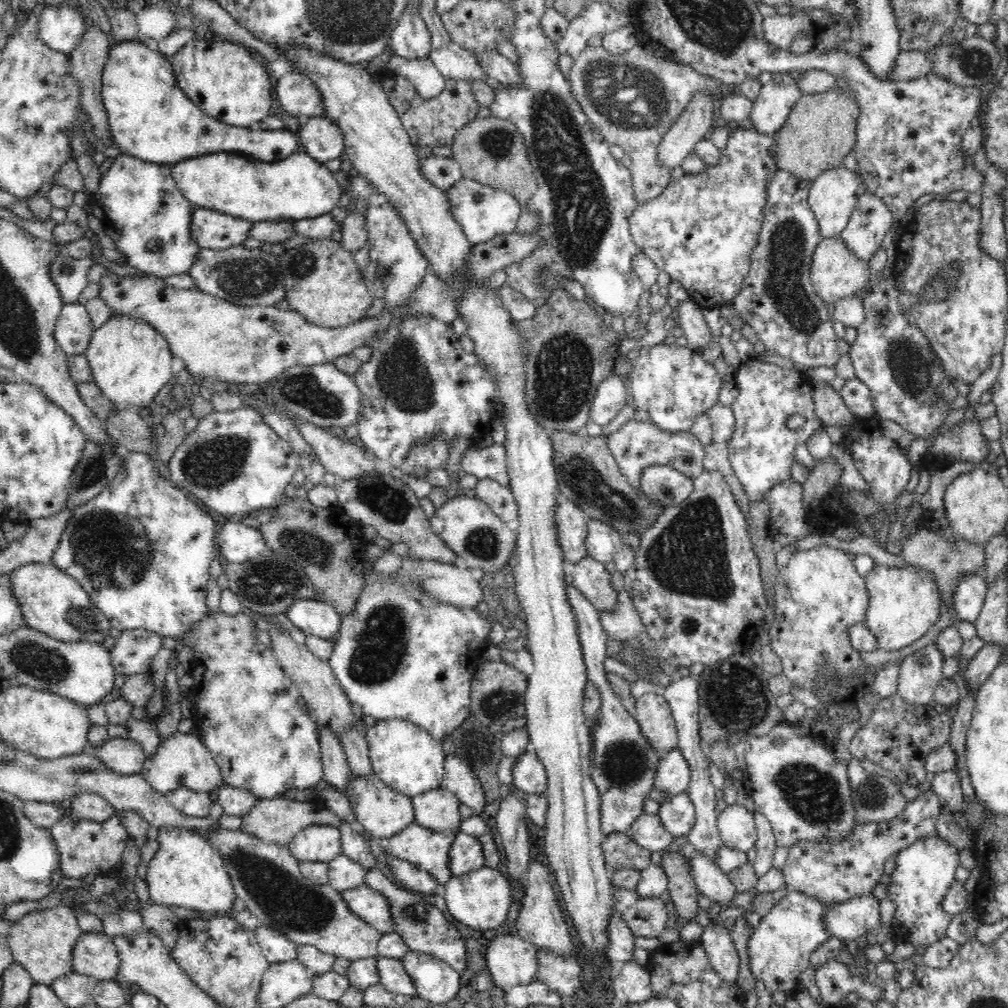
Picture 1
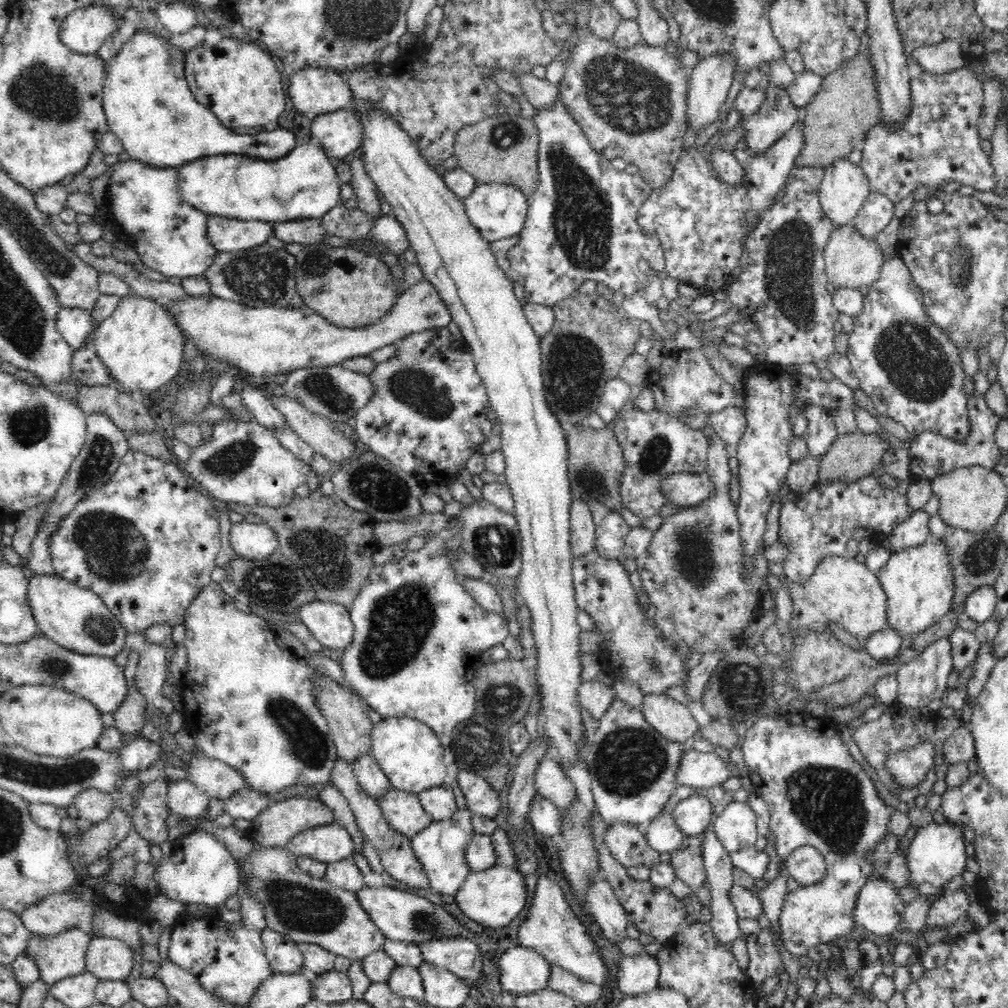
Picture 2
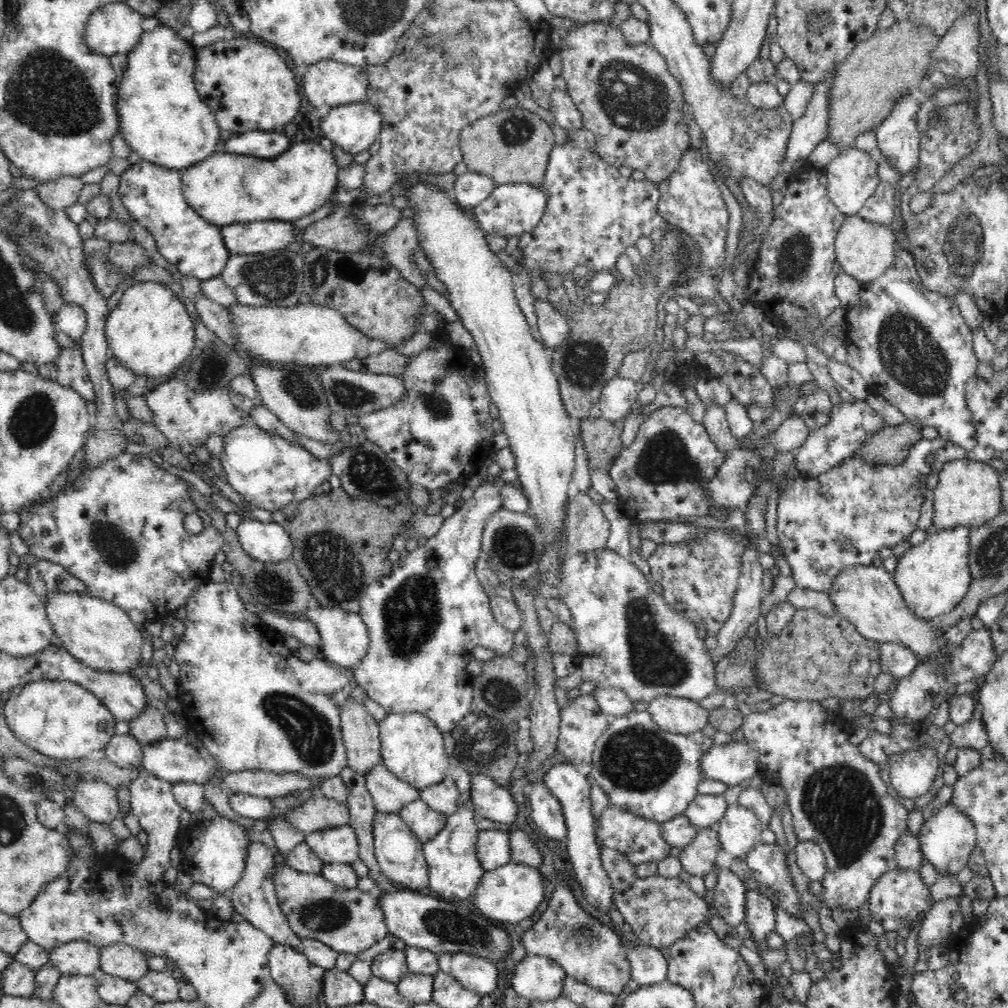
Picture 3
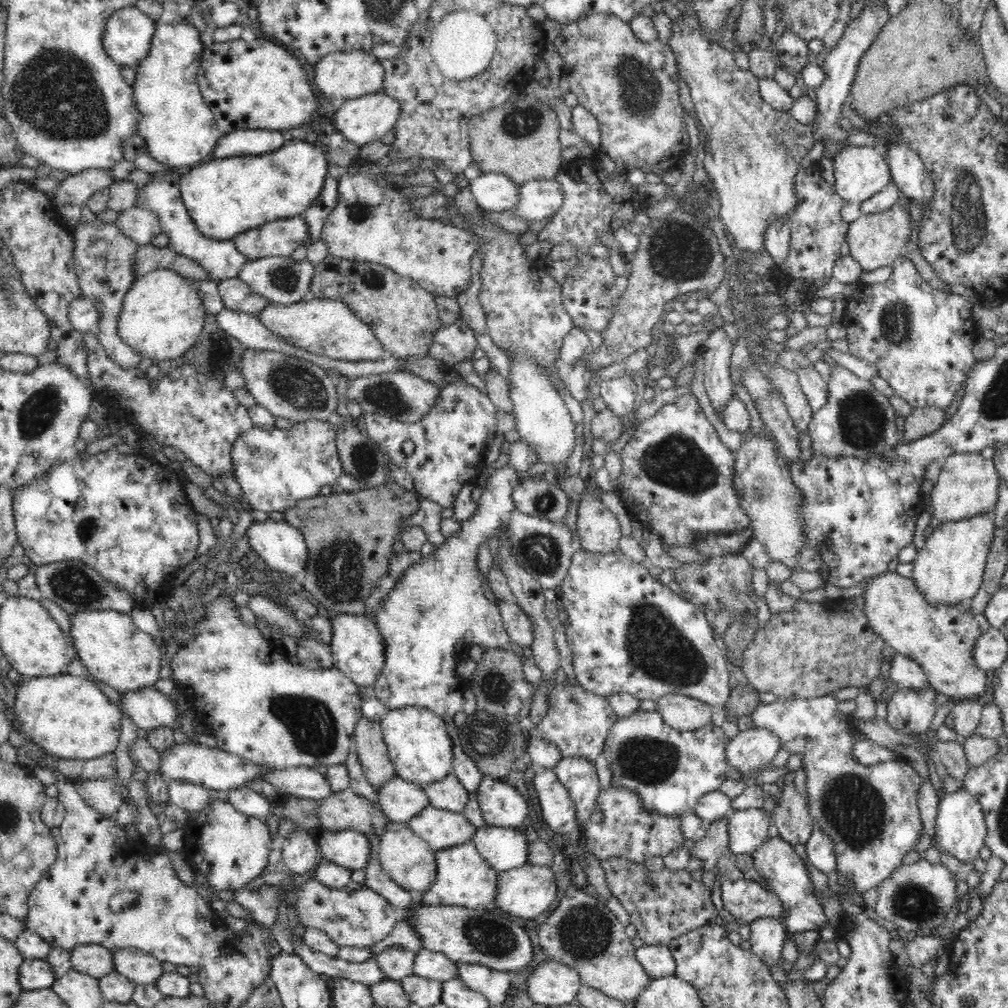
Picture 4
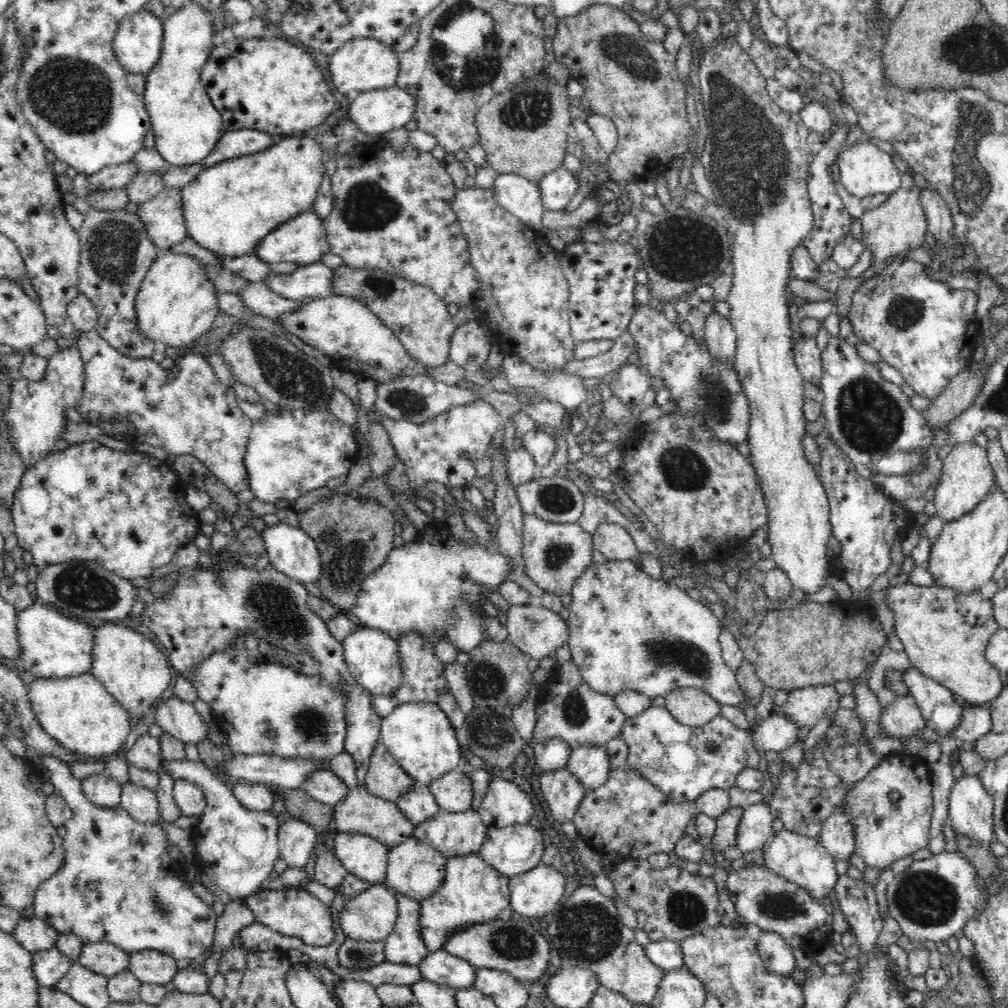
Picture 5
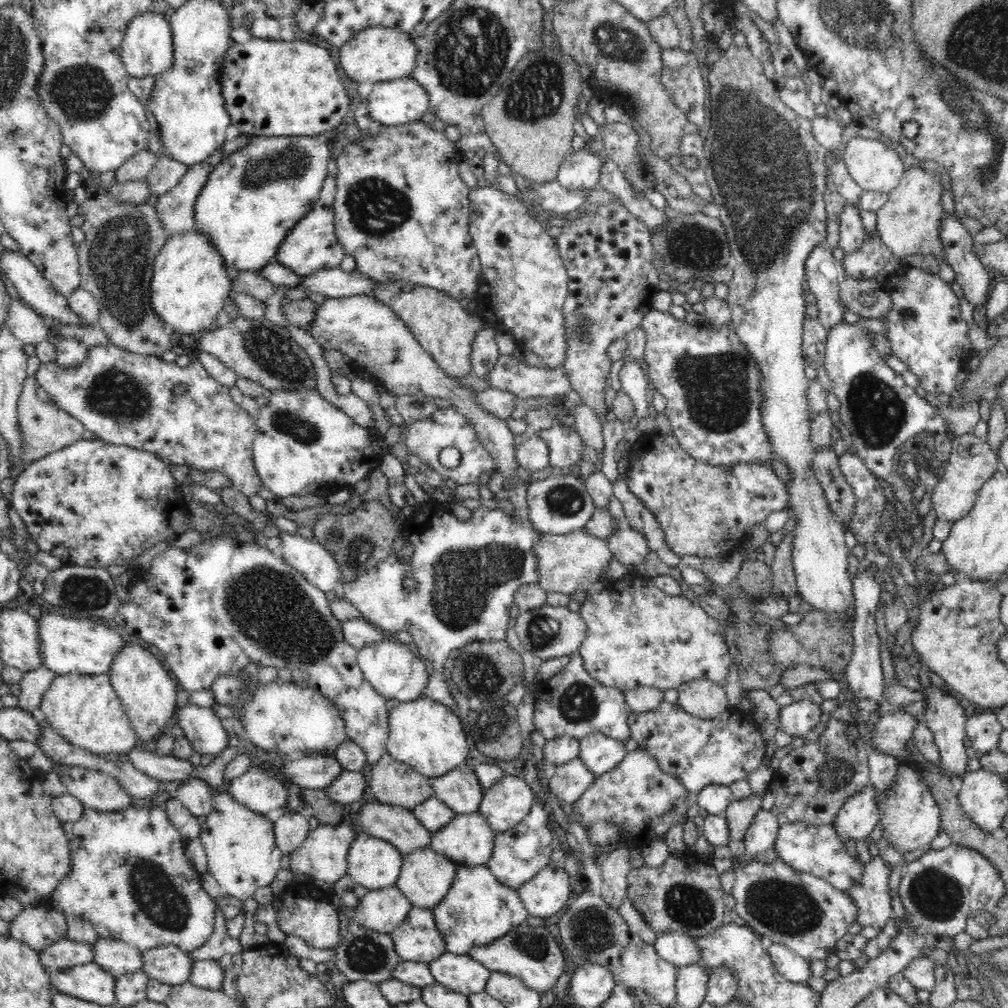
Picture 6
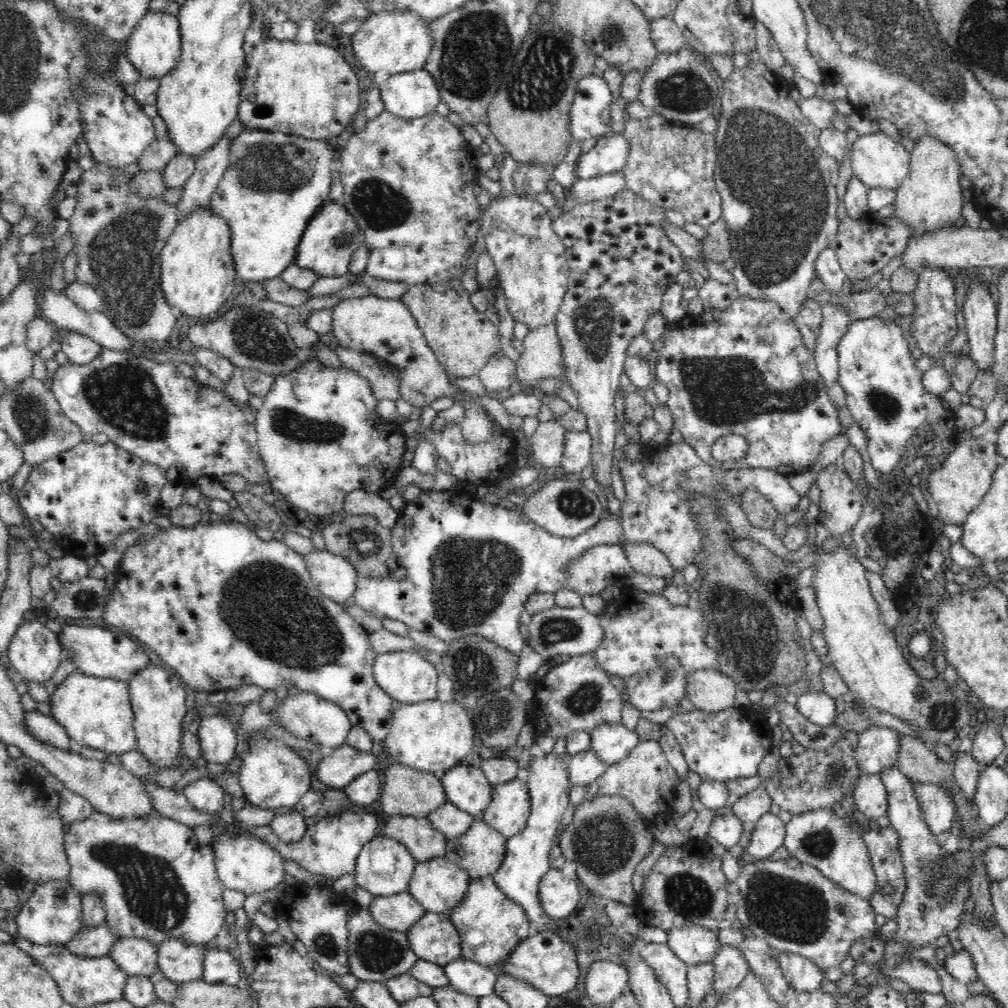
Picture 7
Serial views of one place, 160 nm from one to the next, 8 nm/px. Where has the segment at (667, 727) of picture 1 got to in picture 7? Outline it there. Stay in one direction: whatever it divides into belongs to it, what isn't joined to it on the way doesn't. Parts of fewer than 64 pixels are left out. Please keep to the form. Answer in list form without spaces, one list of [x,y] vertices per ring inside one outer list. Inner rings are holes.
[[[718,669],[696,670],[687,676],[687,698],[697,709],[720,712],[736,700],[737,685]]]

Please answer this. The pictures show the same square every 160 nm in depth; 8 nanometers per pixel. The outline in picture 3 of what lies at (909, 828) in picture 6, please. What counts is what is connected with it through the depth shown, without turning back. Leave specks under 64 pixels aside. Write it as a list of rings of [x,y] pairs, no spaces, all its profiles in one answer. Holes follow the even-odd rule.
[[[784,699],[772,709],[758,712],[753,710],[741,724],[743,742],[747,742],[758,753],[758,763],[762,761],[759,777],[774,785],[782,785],[786,791],[786,801],[794,821],[797,842],[813,840],[821,846],[827,862],[822,877],[824,892],[818,896],[830,909],[860,910],[878,880],[886,872],[897,868],[895,842],[908,830],[908,814],[904,805],[888,794],[888,787],[880,777],[881,768],[867,760],[859,752],[859,746],[848,741],[843,730],[846,719],[835,712],[825,711],[820,702],[814,700]]]

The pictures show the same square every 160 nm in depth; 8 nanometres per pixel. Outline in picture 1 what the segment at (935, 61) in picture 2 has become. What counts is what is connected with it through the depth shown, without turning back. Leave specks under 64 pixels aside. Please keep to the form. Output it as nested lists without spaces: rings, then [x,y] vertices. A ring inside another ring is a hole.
[[[900,51],[895,58],[894,70],[890,74],[890,81],[912,80],[931,73],[931,60],[927,51]]]

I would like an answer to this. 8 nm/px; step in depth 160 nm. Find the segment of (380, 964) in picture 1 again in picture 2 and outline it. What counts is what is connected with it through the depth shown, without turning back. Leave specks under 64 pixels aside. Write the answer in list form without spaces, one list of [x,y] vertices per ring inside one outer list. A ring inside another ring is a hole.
[[[394,965],[387,983],[391,991],[402,998],[412,998],[419,1003],[425,1000],[423,980],[417,968],[408,965]]]

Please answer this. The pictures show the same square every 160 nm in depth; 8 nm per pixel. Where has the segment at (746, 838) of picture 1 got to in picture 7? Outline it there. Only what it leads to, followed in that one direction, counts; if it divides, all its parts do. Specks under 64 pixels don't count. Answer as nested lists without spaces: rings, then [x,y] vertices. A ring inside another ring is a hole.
[[[767,813],[758,820],[747,846],[747,852],[757,860],[766,860],[782,846],[785,837],[786,824],[778,815]]]

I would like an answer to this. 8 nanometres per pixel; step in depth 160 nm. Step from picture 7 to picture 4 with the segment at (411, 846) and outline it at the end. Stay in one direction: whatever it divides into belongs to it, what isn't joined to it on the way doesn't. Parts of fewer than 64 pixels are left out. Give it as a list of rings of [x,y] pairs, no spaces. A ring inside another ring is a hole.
[[[350,788],[320,800],[317,809],[320,830],[354,830],[365,835],[377,834],[380,839],[386,832],[386,824],[390,824],[379,803],[372,804],[354,795]]]

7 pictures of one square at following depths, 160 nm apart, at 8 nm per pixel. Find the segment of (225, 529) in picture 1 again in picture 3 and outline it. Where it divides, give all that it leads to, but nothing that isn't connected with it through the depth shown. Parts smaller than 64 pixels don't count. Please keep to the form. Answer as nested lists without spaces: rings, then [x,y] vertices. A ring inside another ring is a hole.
[[[247,518],[234,531],[246,554],[259,562],[282,562],[292,556],[290,534],[279,524]]]

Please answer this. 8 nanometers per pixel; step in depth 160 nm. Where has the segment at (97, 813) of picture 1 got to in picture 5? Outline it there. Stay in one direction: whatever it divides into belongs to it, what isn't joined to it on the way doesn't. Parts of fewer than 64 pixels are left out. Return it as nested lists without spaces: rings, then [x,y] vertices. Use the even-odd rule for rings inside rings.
[[[107,773],[95,774],[84,778],[81,782],[84,795],[90,803],[99,807],[118,807],[121,804],[123,787],[116,779],[111,778]]]

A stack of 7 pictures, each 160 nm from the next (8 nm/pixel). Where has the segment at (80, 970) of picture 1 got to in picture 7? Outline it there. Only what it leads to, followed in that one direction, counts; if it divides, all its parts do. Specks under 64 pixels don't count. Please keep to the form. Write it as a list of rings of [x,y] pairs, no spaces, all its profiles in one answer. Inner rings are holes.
[[[168,939],[157,945],[157,968],[178,984],[202,978],[205,953],[198,945]]]

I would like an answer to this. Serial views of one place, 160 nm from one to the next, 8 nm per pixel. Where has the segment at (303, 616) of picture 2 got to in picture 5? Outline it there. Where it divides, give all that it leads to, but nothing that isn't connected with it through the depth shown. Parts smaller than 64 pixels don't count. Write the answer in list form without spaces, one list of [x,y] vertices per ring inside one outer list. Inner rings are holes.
[[[358,623],[358,626],[341,642],[343,646],[343,662],[347,664],[348,672],[372,695],[390,695],[401,683],[401,660],[399,660],[398,643],[386,632]]]

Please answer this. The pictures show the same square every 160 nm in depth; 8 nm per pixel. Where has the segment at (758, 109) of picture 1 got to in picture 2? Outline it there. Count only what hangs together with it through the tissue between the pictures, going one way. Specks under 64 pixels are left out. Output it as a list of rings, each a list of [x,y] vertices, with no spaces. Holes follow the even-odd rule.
[[[769,86],[764,91],[766,98],[758,112],[742,118],[745,130],[742,138],[754,155],[769,149],[779,136],[799,122],[799,108],[792,103],[786,89]]]

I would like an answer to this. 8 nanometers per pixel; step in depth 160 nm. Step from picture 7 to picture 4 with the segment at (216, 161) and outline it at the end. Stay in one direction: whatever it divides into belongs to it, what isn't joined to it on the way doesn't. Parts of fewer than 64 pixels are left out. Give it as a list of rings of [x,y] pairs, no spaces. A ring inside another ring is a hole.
[[[136,206],[119,211],[115,225],[124,236],[140,245],[151,244],[156,234],[163,233],[158,217],[151,210]]]

